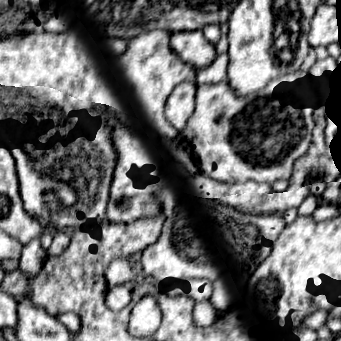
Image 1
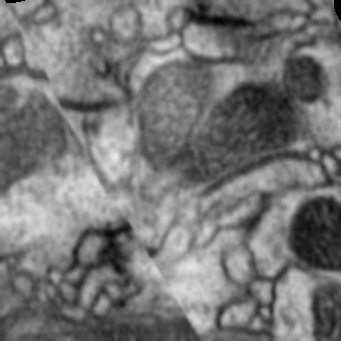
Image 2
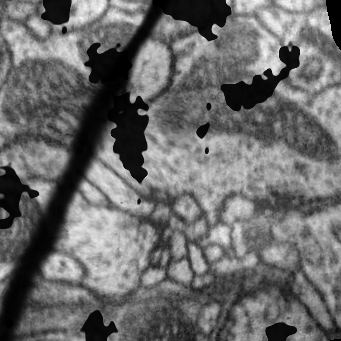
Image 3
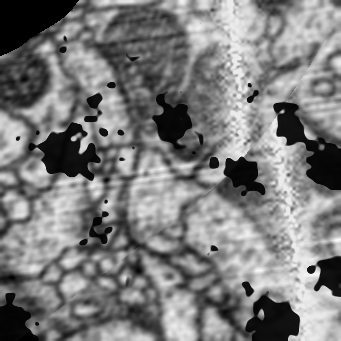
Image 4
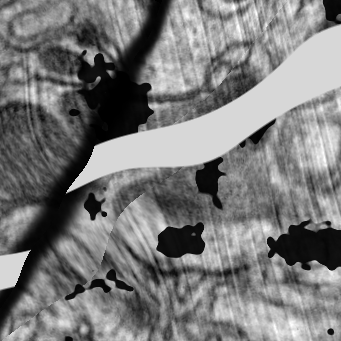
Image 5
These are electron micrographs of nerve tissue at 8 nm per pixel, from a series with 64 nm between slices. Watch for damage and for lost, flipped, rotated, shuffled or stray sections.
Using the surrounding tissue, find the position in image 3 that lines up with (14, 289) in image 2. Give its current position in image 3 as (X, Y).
(270, 241)

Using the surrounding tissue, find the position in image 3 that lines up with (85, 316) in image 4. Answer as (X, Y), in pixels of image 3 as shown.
(210, 325)

